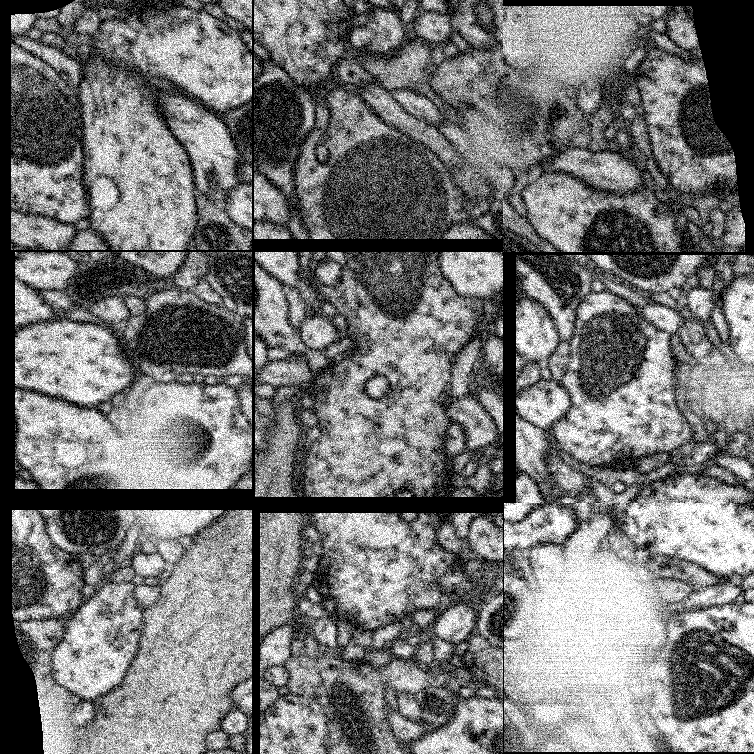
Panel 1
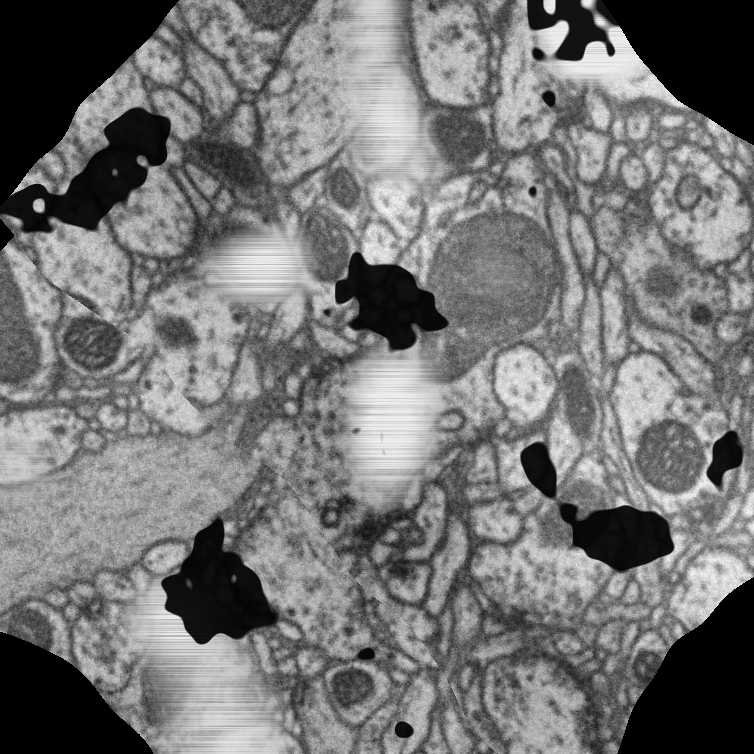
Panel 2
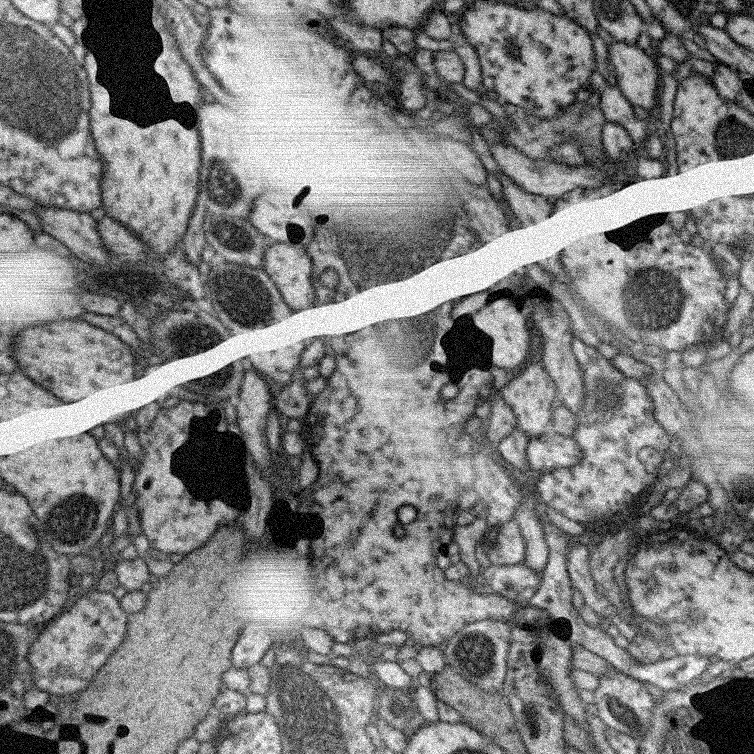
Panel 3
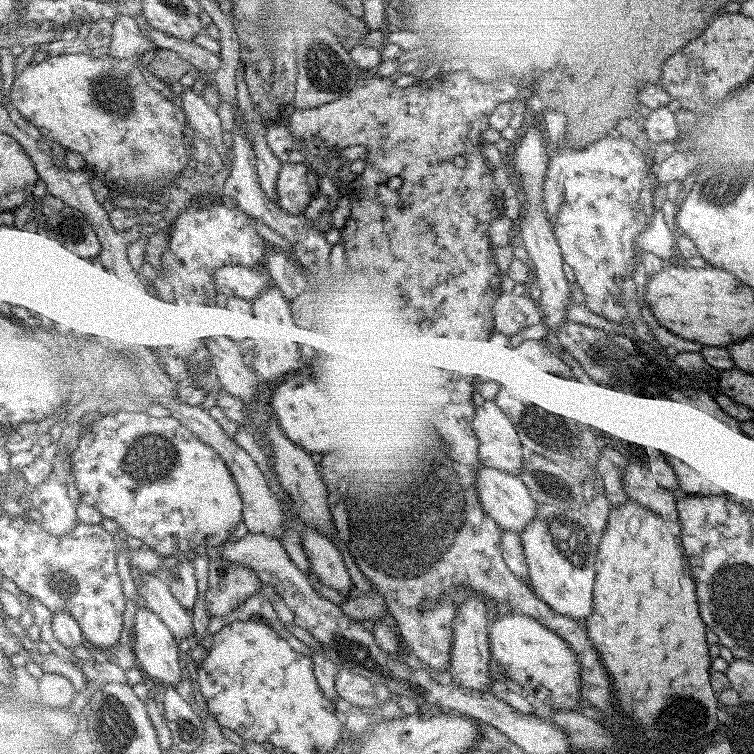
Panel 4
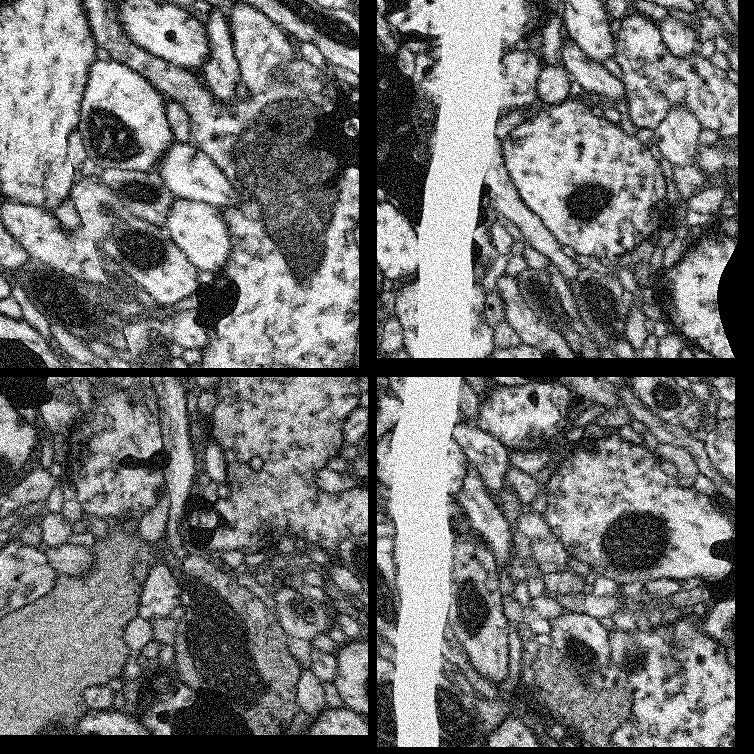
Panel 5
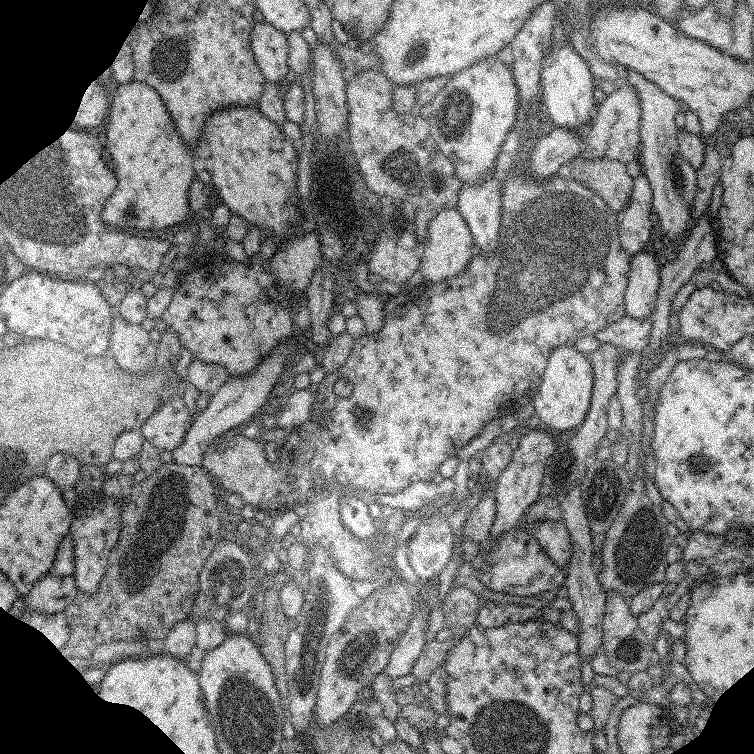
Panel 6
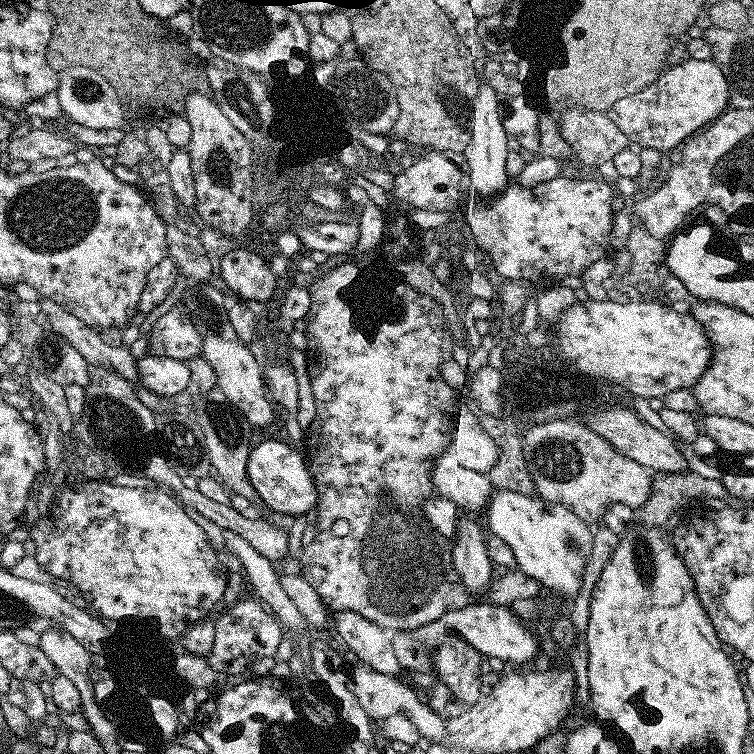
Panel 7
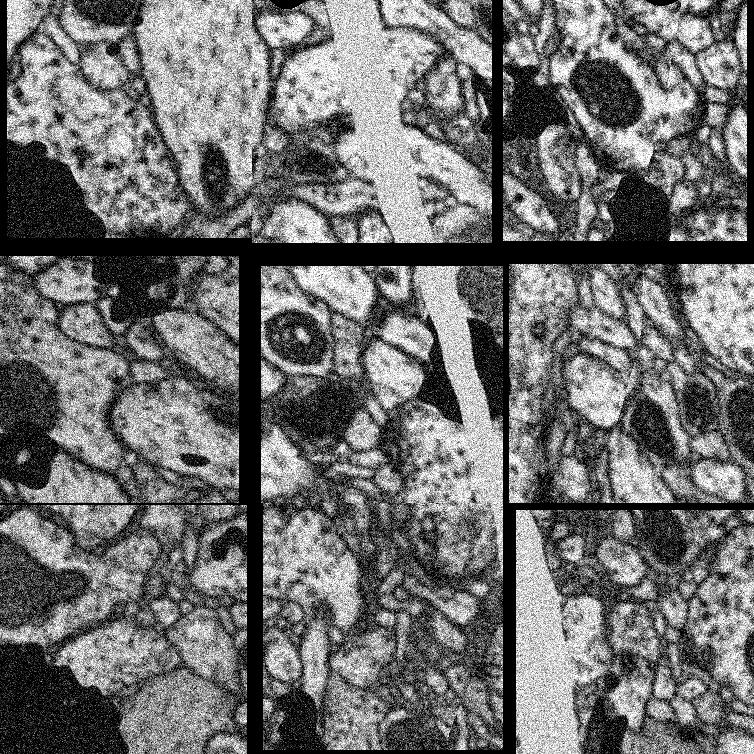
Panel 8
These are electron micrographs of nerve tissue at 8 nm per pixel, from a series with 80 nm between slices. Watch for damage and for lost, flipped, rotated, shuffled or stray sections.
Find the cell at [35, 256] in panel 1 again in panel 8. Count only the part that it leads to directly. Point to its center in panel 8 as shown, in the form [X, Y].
[81, 323]

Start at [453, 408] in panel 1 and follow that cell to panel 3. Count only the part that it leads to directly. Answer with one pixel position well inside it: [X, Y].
[504, 499]

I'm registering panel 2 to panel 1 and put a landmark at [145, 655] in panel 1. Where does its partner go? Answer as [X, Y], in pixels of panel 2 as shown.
[50, 484]

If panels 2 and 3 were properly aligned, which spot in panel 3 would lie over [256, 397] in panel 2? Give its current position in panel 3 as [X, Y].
[271, 474]

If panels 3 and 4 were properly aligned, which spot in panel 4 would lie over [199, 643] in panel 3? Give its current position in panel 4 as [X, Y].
[594, 49]

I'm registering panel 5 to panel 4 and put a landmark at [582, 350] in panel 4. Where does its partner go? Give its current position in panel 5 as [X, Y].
[118, 334]

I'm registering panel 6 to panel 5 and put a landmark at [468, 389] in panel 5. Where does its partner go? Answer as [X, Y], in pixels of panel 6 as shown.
[497, 505]

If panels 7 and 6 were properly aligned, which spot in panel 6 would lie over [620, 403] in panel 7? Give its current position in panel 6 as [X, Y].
[320, 160]

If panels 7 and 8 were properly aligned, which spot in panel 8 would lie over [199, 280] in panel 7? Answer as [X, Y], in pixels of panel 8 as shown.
[664, 562]

